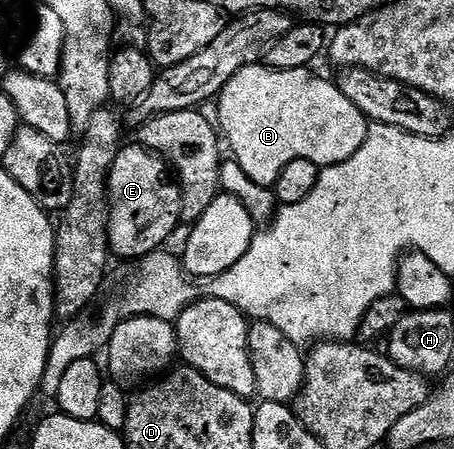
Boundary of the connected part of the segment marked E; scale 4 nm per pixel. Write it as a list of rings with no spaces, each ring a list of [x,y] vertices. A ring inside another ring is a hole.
[[[139,143],[125,144],[114,159],[114,167],[110,167],[108,176],[108,248],[120,257],[136,257],[144,259],[155,249],[160,249],[172,237],[180,220],[180,186],[168,182],[169,170],[163,157]]]

